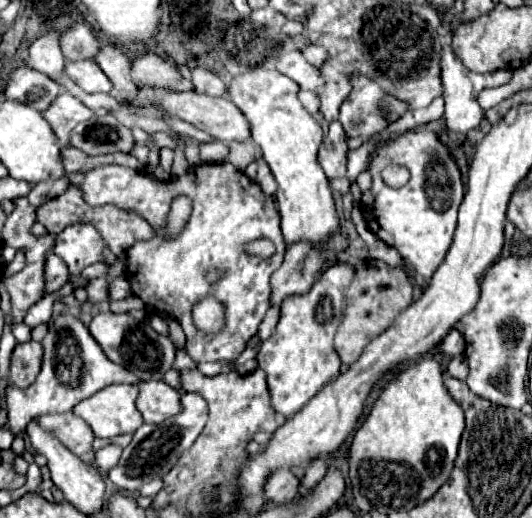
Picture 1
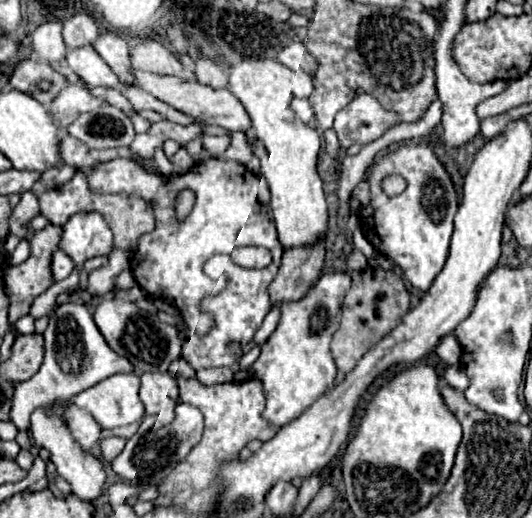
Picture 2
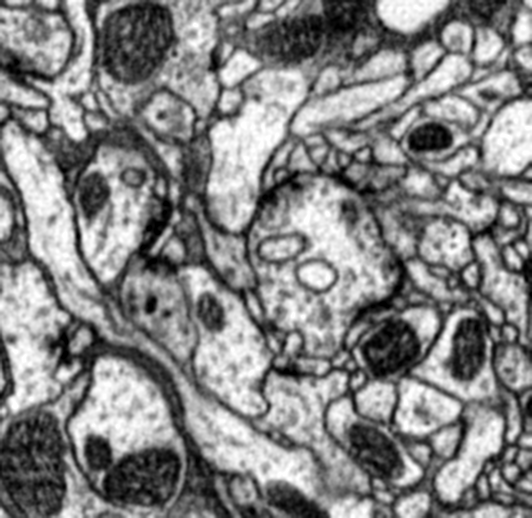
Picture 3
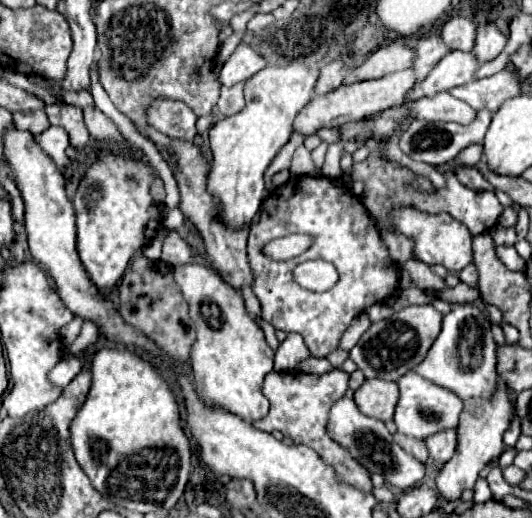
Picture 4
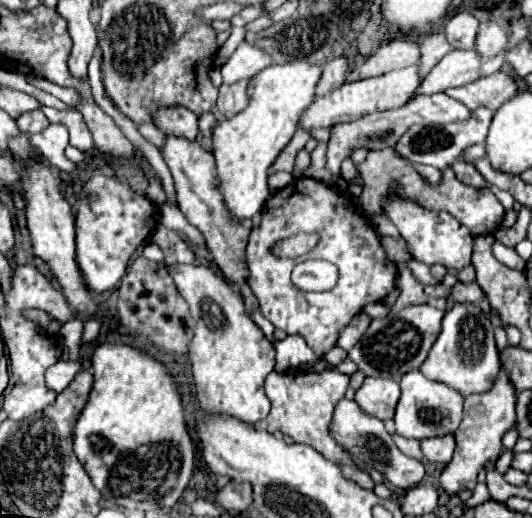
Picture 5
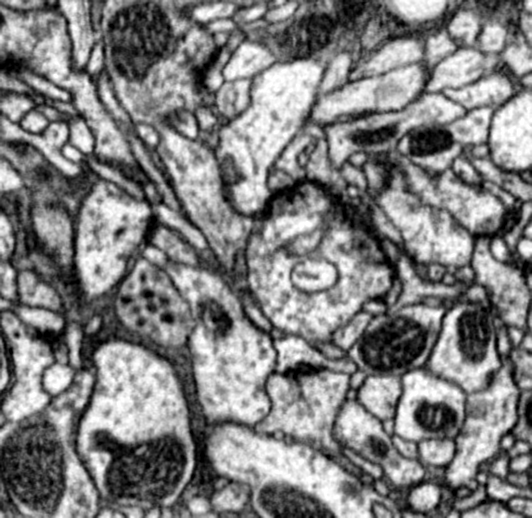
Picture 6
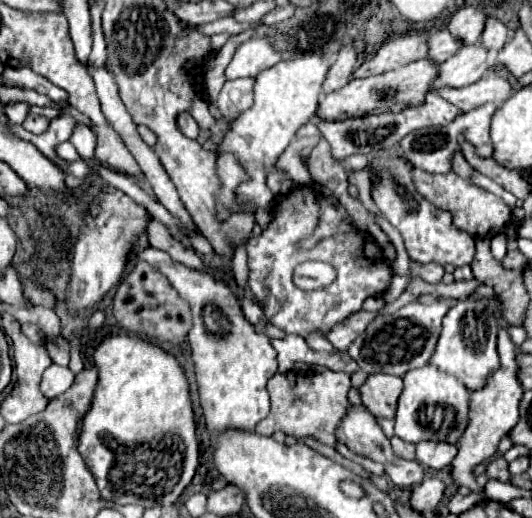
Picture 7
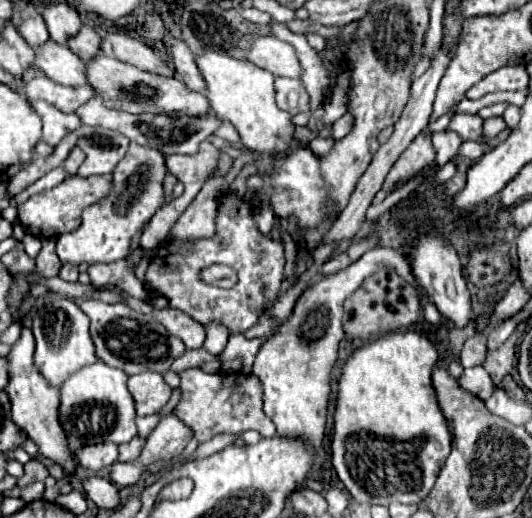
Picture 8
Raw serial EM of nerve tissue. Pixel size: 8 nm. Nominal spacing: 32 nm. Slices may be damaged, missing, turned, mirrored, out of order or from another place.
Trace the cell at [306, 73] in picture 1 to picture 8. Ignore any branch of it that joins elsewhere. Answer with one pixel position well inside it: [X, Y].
[272, 54]

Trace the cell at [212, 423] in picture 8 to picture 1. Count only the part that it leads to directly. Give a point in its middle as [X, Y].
[201, 479]

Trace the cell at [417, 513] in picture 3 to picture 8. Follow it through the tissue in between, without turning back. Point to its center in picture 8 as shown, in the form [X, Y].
[104, 495]

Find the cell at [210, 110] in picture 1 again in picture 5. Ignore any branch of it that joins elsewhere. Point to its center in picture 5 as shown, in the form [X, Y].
[391, 91]

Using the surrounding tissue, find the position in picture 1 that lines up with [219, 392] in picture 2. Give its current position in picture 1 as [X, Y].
[223, 383]

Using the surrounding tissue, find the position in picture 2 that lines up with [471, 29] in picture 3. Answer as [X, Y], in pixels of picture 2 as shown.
[64, 20]

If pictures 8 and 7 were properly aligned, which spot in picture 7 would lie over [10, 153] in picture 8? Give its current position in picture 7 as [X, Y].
[521, 153]

